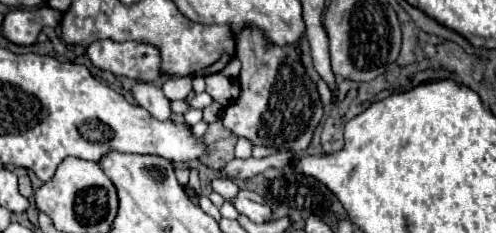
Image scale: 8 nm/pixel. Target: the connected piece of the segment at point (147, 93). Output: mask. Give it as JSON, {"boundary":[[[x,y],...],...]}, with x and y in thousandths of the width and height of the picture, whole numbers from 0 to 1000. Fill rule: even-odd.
{"boundary":[[[276,356],[272,382],[268,382],[268,416],[313,511],[321,511],[321,519],[341,519],[345,511],[345,459],[341,459],[345,433],[308,356]]]}

